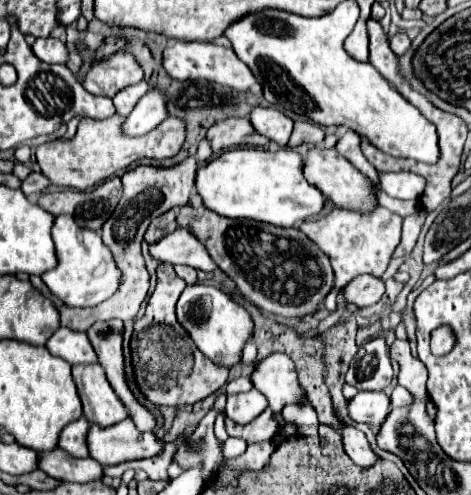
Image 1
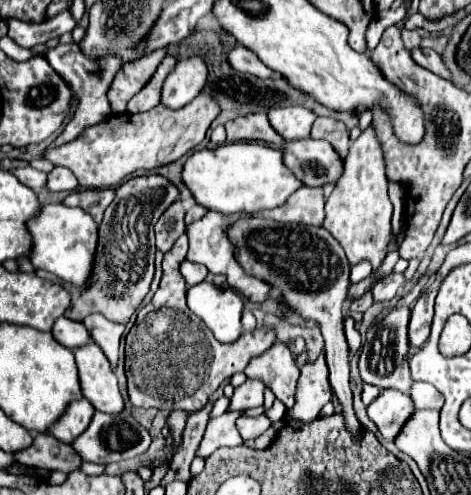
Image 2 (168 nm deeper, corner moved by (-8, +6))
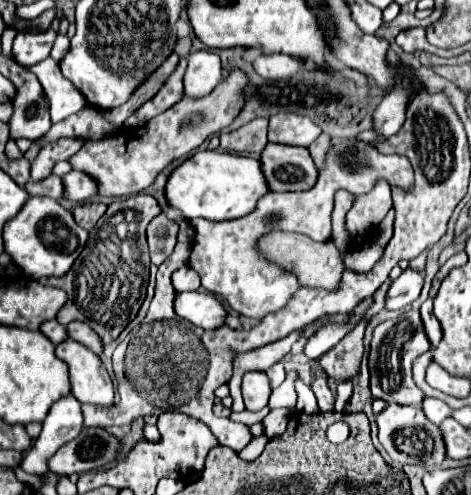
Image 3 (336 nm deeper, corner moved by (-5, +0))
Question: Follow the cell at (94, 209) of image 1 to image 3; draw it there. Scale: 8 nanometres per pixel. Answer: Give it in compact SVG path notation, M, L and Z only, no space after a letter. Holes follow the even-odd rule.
M87 202L87 204L77 204L71 212L73 212L75 222L81 228L91 230L93 224L97 224L97 220L105 214L105 210L107 210L107 204L103 202Z

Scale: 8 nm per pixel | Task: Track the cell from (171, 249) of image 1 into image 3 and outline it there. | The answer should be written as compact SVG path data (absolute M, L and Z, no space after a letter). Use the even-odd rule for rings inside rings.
M335 140L327 154L323 168L319 168L317 184L307 192L267 192L257 202L255 210L237 220L209 222L209 220L191 220L189 224L195 230L191 242L189 266L201 276L201 284L207 292L219 294L227 304L247 318L265 318L271 312L277 312L287 306L291 296L301 288L295 272L281 268L271 262L257 250L259 238L271 230L297 232L305 234L311 240L327 242L331 240L331 212L335 206L335 192L347 190L353 196L367 194L375 188L377 180L387 180L391 188L413 190L413 168L405 156L399 154L381 154L377 146L361 140Z

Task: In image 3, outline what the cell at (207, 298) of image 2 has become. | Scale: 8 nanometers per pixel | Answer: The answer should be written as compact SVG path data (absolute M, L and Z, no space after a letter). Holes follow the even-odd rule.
M181 292L173 300L175 314L183 320L189 320L191 324L213 330L225 324L225 308L213 294L205 292Z

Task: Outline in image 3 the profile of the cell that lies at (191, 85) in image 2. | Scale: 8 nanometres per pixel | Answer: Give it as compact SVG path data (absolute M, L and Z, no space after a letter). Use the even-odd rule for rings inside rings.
M201 50L191 52L189 66L185 72L185 94L187 96L205 96L215 90L221 82L221 58L217 52Z

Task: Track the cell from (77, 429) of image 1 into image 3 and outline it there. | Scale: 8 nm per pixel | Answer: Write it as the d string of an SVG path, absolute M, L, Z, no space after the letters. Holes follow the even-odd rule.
M71 394L65 398L59 398L51 406L35 446L27 452L19 468L29 474L41 476L47 470L49 456L53 456L63 444L77 438L81 428L83 428L81 404Z

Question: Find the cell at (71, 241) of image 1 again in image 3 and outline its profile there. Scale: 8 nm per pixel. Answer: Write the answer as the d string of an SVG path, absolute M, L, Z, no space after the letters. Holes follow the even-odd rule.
M31 196L21 212L13 216L3 228L3 246L11 260L33 280L41 276L63 276L81 254L87 242L87 230L83 230L57 200L47 196Z

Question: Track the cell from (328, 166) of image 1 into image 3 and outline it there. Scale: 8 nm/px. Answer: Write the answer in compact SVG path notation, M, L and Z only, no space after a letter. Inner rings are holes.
M269 142L259 160L271 192L309 190L317 182L317 166L307 148Z

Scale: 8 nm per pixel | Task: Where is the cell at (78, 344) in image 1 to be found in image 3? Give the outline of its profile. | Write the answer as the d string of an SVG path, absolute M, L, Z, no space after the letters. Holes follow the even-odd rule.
M45 320L39 328L53 344L59 344L67 338L67 332L65 332L65 326L61 326L57 320Z

